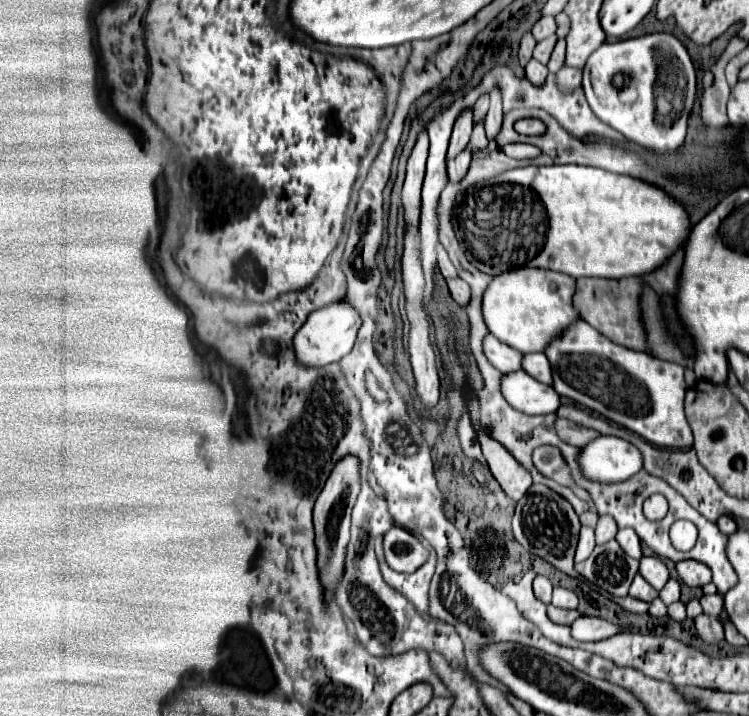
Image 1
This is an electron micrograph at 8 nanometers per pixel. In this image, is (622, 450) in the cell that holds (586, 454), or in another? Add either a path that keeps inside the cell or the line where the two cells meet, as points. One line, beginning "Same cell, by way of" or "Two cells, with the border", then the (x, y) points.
Same cell, by way of (599, 448)

